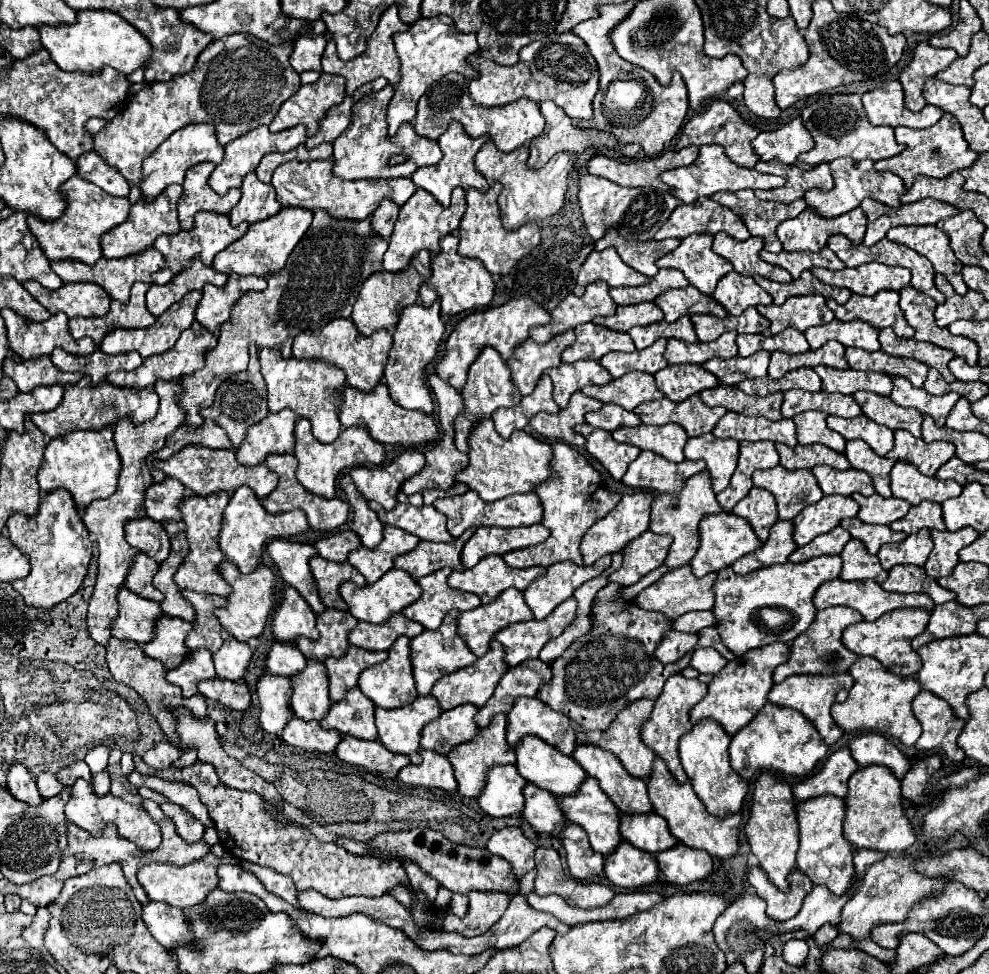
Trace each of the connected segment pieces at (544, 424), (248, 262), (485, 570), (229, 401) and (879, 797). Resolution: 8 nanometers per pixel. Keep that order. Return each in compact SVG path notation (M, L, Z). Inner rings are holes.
M575 392L569 400L569 404L559 410L557 414L539 412L529 420L529 430L537 432L539 436L547 440L559 440L573 448L583 448L585 440L581 434L575 432L575 426L585 424L585 414L589 410L599 410L603 404L595 398L585 396L583 392Z
M283 208L279 214L271 218L251 224L245 236L241 236L237 242L229 244L225 250L221 250L215 256L213 268L227 276L231 274L253 274L253 276L277 274L285 266L289 254L293 252L301 236L307 232L311 220L313 220L313 214L307 212L305 208Z
M487 556L471 570L453 570L449 574L449 584L463 590L473 592L481 598L483 604L493 602L503 590L517 588L525 590L533 580L541 578L545 574L543 568L511 568L505 564L501 556Z
M251 346L249 368L245 372L239 372L239 374L231 376L231 380L225 380L219 386L215 402L209 408L205 408L201 412L201 416L209 418L209 420L215 420L215 424L219 424L227 432L233 448L239 448L239 444L243 442L243 438L247 434L247 428L253 426L253 424L257 424L259 420L263 420L263 416L267 416L267 414L269 414L269 410L267 410L267 388L265 388L261 370L259 370L257 348Z
M865 766L855 772L849 780L849 794L845 798L847 816L843 824L843 834L855 848L879 850L885 854L905 852L917 842L917 832L913 830L907 812L901 804L901 782L885 766Z

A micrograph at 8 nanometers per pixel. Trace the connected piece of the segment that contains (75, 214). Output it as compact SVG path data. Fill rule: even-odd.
M81 176L69 178L63 188L67 196L67 210L65 214L55 220L55 222L43 222L35 216L27 216L27 224L31 234L37 238L41 250L45 256L55 262L55 260L79 260L83 264L93 266L101 258L101 236L115 228L117 224L123 224L129 218L131 204L127 198L115 198L109 196L107 192L99 190L95 184L87 182Z

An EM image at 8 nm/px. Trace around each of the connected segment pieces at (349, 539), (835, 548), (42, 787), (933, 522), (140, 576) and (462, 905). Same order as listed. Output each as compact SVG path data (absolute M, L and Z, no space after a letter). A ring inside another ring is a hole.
M343 530L325 538L319 538L315 544L315 550L321 558L333 560L333 562L347 562L347 556L351 550L361 546L359 536L353 530Z
M837 526L837 528L833 528L831 532L821 534L821 536L817 536L815 540L811 540L809 544L797 548L797 550L789 556L789 560L791 560L791 562L807 562L807 560L811 560L811 558L825 556L825 554L827 554L827 556L835 556L835 554L839 554L839 552L843 550L843 546L845 546L849 540L851 540L851 536L849 536L841 526Z
M41 772L41 774L35 778L35 782L37 782L37 788L39 788L39 792L41 792L43 798L57 796L57 792L63 788L63 786L55 780L55 776L49 774L49 772Z
M921 502L919 506L911 506L907 516L903 516L901 520L895 520L895 524L891 524L889 528L891 530L901 530L905 534L915 534L921 528L945 530L941 504L937 504L937 502Z
M143 552L137 554L135 558L135 564L131 566L129 574L127 574L127 580L125 580L125 586L139 594L141 598L147 598L147 600L153 600L153 602L161 602L163 600L163 594L151 584L155 572L159 570L159 564L155 560L151 560L151 556L145 556Z
M453 892L451 900L449 900L449 904L447 904L447 910L449 910L451 914L455 914L455 916L465 916L467 904L469 904L469 898L467 898L465 894L459 896L457 892Z

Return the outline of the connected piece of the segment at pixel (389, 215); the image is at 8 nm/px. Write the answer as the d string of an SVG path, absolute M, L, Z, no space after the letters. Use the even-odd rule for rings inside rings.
M383 200L383 202L379 204L379 208L377 208L377 210L373 212L373 216L371 216L371 228L373 228L373 232L375 232L379 238L389 240L397 216L399 216L399 206L393 204L391 200Z

